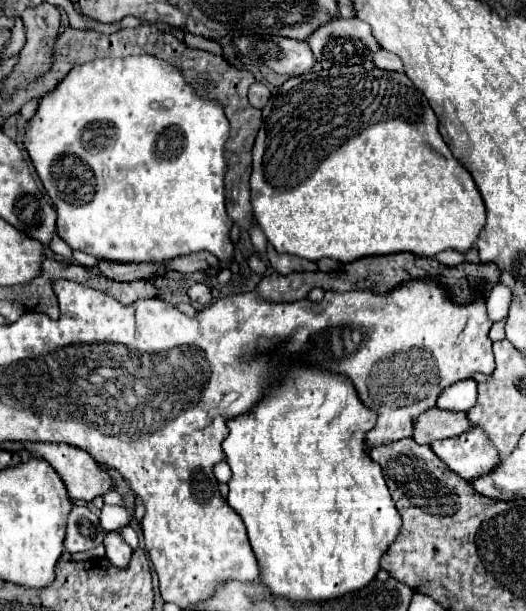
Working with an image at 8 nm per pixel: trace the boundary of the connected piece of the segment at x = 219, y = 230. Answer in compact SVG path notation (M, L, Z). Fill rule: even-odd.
M149 55L123 57L123 59L93 59L83 65L75 65L63 81L57 83L53 91L39 99L39 107L35 115L27 121L25 127L25 149L33 161L33 167L51 197L57 209L57 233L71 247L81 249L95 257L105 257L109 261L121 263L161 263L165 259L173 259L179 255L189 255L195 251L209 251L219 261L229 261L233 257L233 243L229 239L229 231L233 221L225 211L225 139L229 137L229 121L217 103L205 103L193 95L193 89L185 83L181 71L169 67L169 63L161 59L153 59Z

